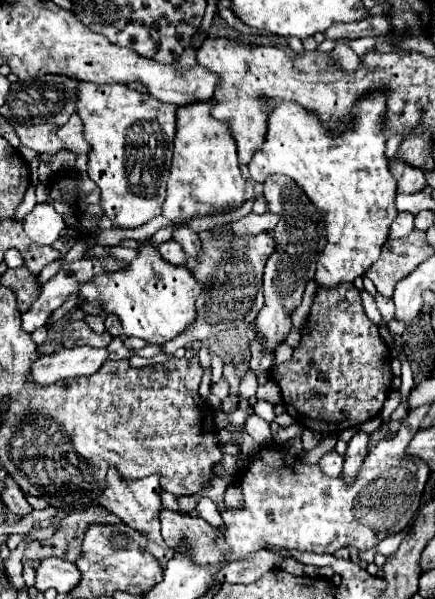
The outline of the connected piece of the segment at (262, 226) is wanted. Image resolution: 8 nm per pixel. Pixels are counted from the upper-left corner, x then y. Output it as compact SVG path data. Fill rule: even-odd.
M249 213L245 215L241 221L235 221L235 223L229 223L225 227L229 227L229 233L235 237L235 239L241 239L241 237L255 237L259 233L269 233L275 229L279 217L273 215L273 213L263 213L263 215L257 215L257 213Z

